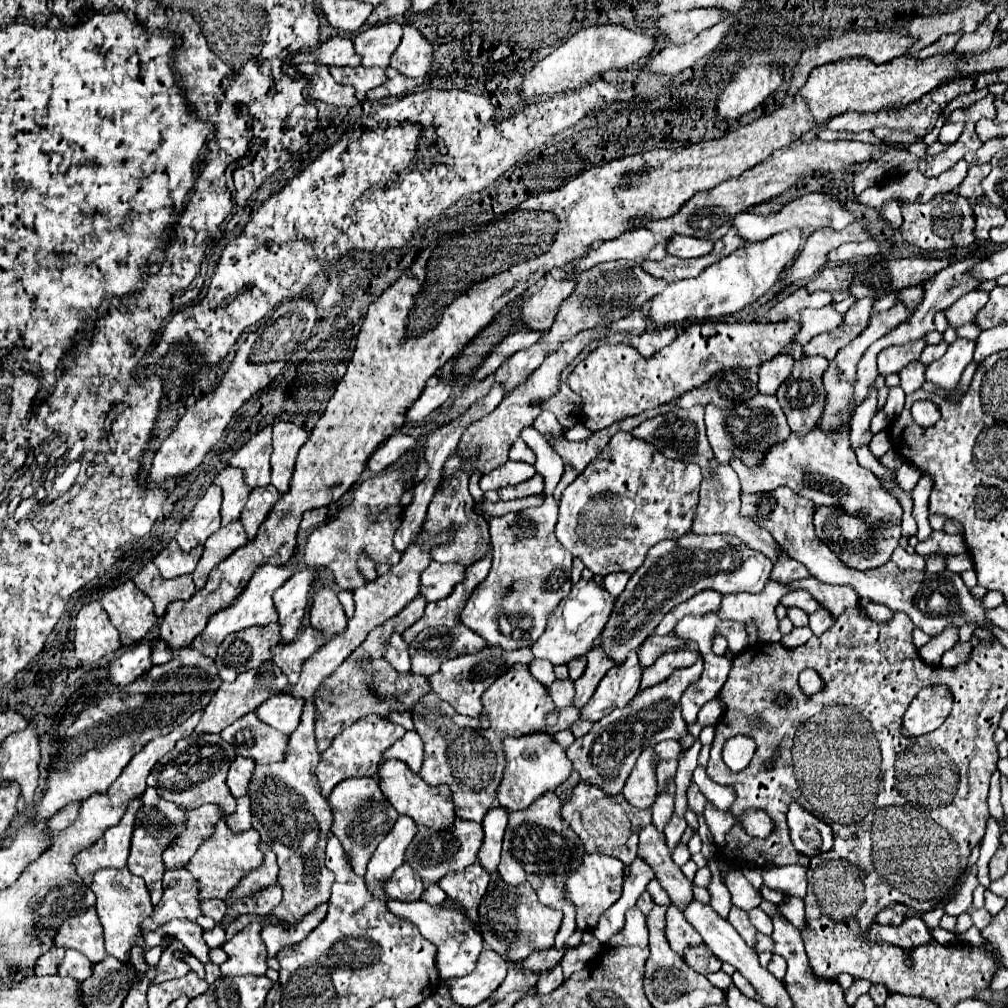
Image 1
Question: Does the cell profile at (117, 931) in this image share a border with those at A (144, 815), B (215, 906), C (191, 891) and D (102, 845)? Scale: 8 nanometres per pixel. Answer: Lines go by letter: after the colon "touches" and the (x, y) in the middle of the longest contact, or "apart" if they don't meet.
A: touches (144, 883)
B: apart
C: touches (148, 918)
D: touches (105, 868)

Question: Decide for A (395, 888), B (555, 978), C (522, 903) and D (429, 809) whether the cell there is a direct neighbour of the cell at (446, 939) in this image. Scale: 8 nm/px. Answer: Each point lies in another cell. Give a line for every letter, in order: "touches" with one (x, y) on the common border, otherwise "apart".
A: touches (404, 901)
B: apart
C: touches (481, 934)
D: apart

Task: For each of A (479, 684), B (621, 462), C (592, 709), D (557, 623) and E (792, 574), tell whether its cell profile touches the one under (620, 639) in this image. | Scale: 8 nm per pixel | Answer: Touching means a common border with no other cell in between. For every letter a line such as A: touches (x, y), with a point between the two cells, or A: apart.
A: apart
B: touches (656, 544)
C: touches (625, 657)
D: touches (607, 621)
E: touches (771, 571)

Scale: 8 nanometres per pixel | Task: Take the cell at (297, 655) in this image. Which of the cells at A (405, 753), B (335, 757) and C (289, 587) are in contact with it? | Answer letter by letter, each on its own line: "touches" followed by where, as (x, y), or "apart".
A: apart
B: apart
C: touches (296, 636)

